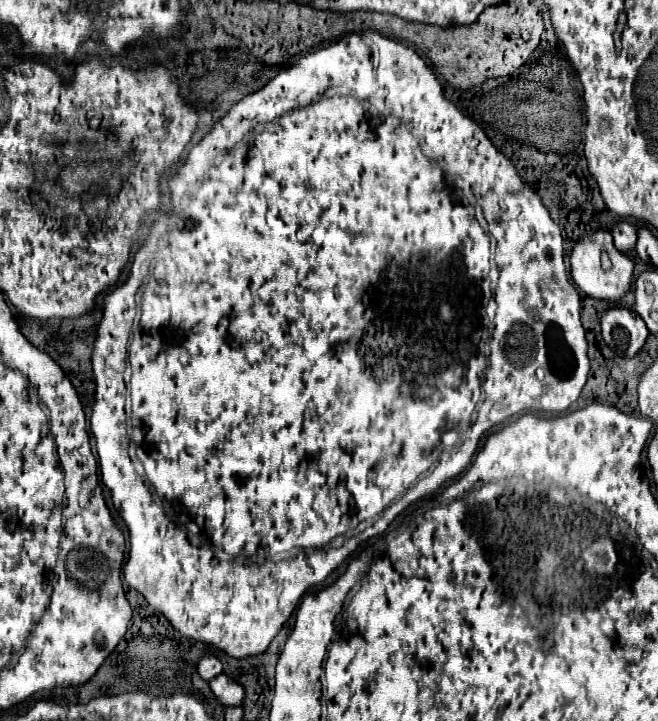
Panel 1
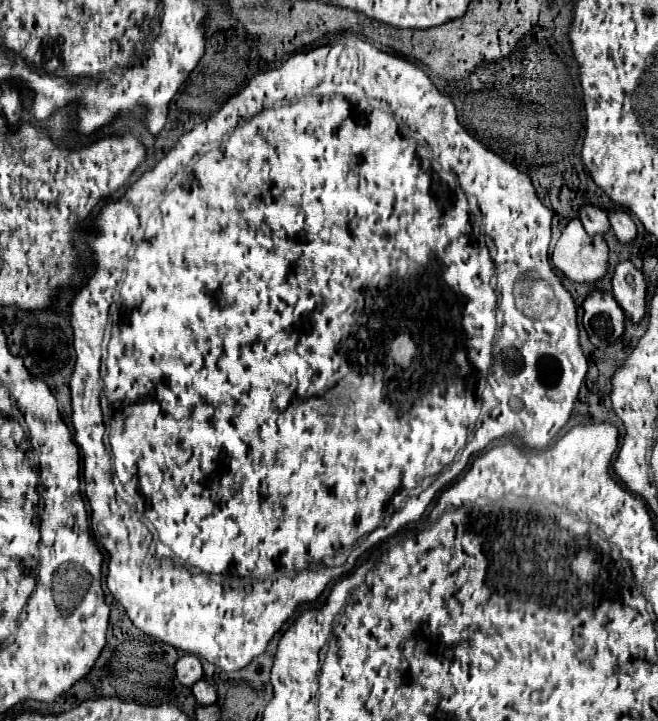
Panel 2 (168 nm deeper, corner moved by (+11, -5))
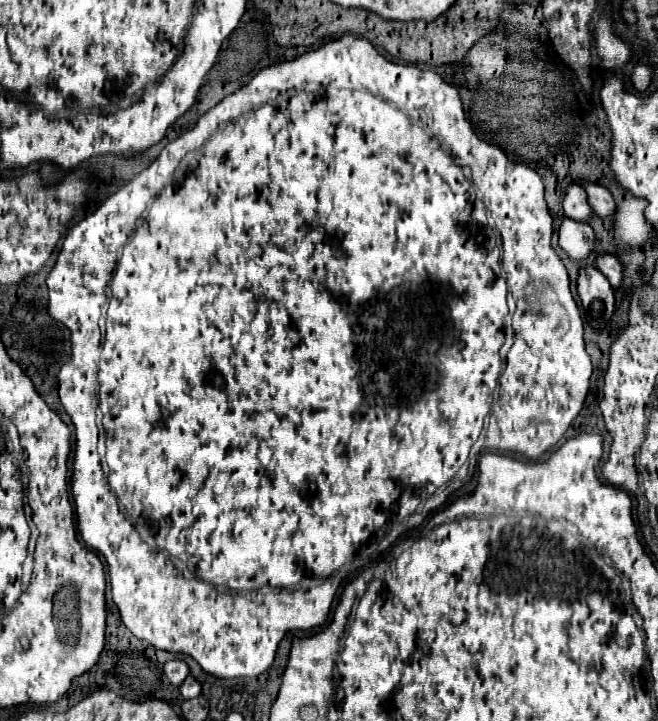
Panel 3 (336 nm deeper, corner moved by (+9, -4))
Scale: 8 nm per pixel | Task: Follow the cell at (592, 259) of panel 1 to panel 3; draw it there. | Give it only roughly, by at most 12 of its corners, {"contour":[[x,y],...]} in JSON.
{"contour":[[565,218],[559,246],[573,262],[595,250],[589,224]]}

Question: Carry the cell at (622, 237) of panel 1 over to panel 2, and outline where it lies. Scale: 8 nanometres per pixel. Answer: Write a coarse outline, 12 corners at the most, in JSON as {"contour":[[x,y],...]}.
{"contour":[[595,205],[579,209],[579,221],[589,235],[609,231],[605,211]]}

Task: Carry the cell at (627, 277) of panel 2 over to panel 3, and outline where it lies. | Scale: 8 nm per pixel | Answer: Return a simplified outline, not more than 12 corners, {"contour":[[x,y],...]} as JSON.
{"contour":[[603,254],[597,268],[617,290],[623,284],[623,266],[617,256]]}

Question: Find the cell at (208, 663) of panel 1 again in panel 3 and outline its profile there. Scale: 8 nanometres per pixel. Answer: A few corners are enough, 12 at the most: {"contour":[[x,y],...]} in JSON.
{"contour":[[169,660],[165,674],[171,684],[181,686],[189,676],[183,660]]}

